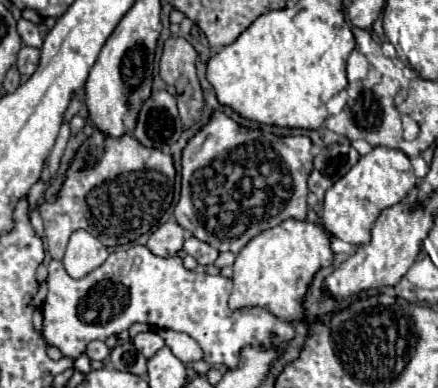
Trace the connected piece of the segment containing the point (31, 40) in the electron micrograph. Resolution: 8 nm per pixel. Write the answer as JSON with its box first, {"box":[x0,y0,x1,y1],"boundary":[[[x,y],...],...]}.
{"box":[18,18,42,48],"boundary":[[[24,18],[18,20],[18,34],[20,34],[20,38],[22,38],[22,42],[26,46],[34,46],[34,48],[42,46],[42,34],[40,34],[40,30],[36,28],[36,24],[32,24],[32,22],[24,20]]]}

